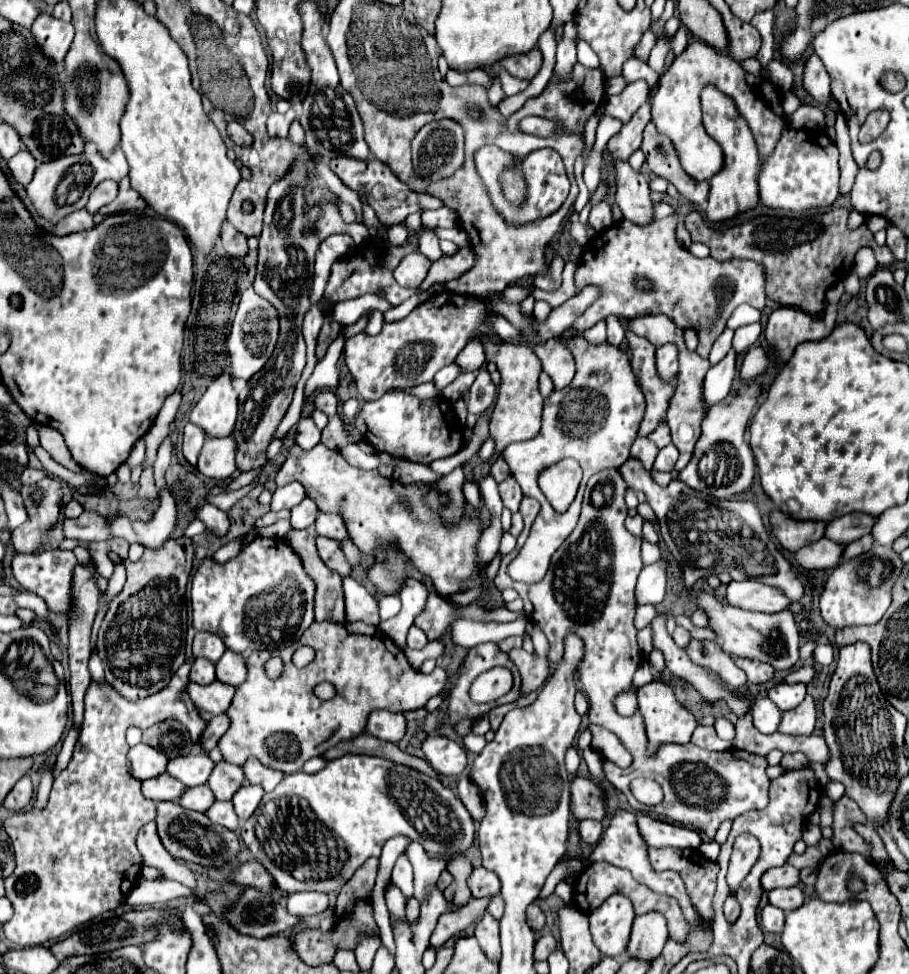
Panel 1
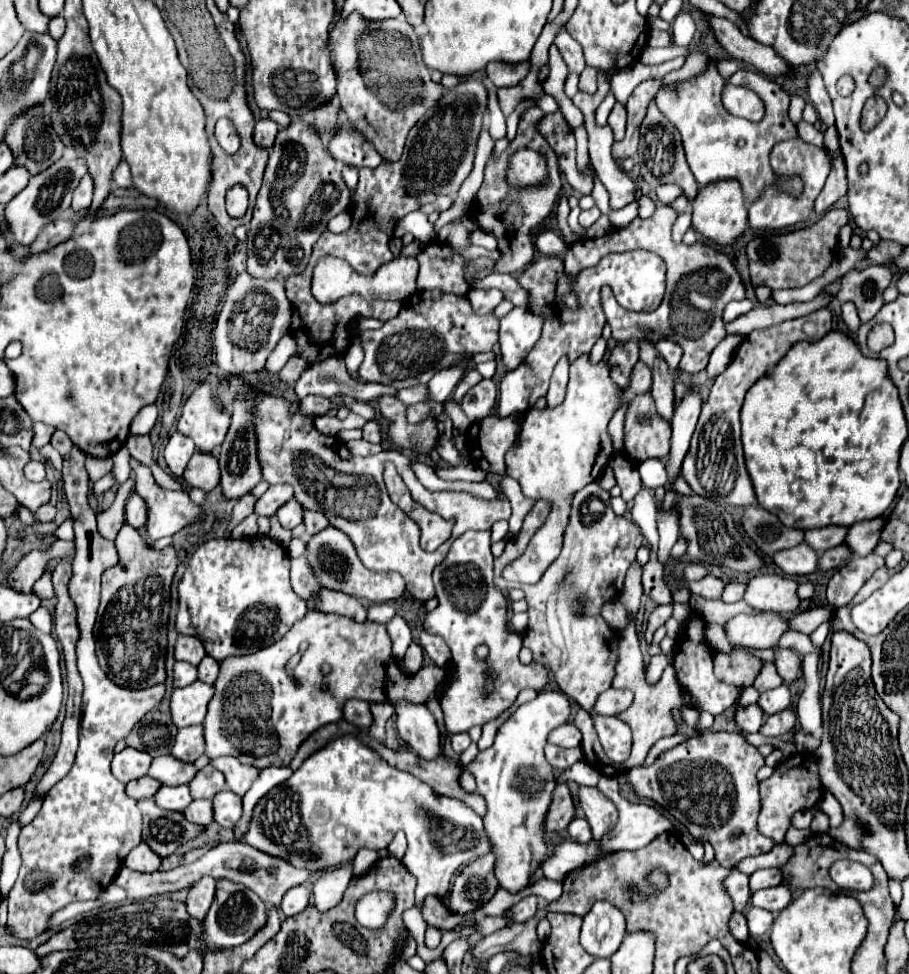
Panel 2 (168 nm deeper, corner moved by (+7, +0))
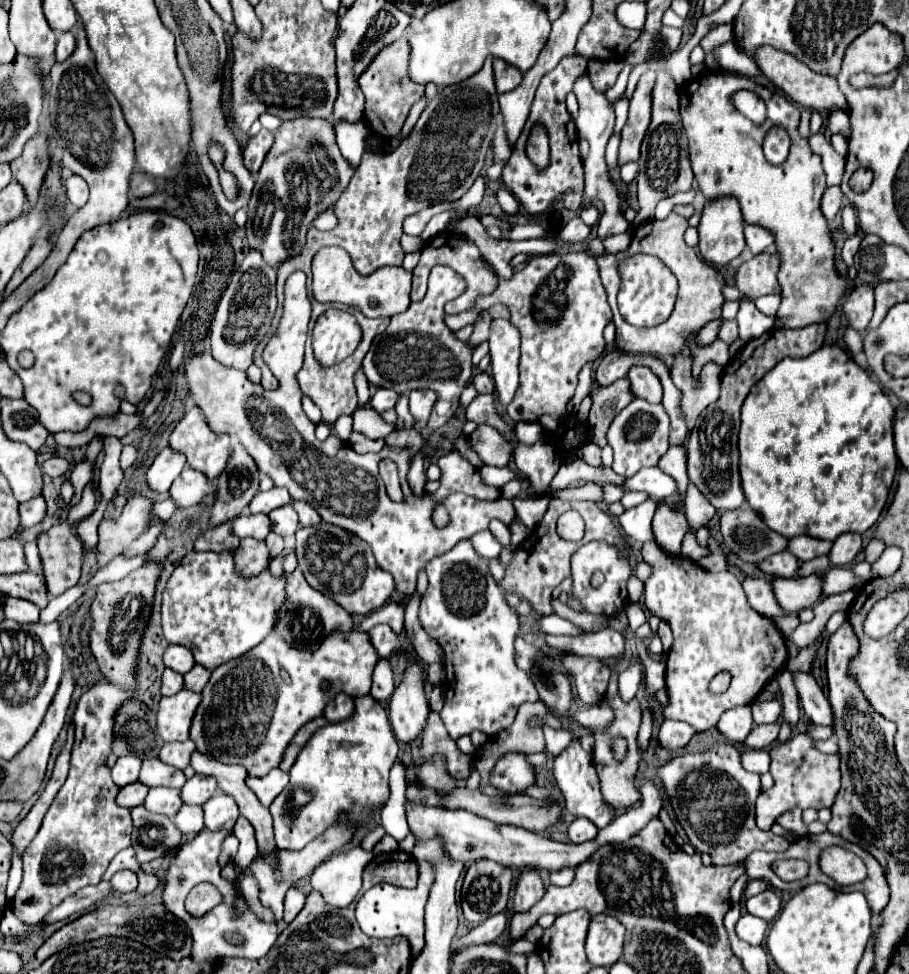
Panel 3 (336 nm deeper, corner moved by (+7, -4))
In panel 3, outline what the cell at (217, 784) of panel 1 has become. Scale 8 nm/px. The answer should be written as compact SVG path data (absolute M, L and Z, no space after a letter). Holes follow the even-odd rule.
M194 775L180 789L182 803L186 805L204 805L214 793L216 793L216 781L212 777L202 777L202 775Z

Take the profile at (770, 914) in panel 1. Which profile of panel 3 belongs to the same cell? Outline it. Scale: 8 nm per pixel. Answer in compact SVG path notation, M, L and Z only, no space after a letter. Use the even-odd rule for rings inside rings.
M746 913L740 917L740 921L736 923L736 935L738 939L750 943L750 945L760 945L764 935L766 935L766 929L768 929L768 923Z

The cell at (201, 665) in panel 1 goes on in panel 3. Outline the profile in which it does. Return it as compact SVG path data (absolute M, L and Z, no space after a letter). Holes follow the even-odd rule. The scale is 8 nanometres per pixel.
M164 669L160 693L162 693L164 697L170 697L170 695L176 695L180 689L182 689L182 675L174 673L172 669Z

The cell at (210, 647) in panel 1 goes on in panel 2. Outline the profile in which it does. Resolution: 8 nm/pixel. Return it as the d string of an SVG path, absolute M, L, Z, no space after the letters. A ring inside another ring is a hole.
M178 637L174 657L176 657L176 661L186 661L186 663L198 665L206 657L206 651L204 651L202 641L198 641L198 637Z

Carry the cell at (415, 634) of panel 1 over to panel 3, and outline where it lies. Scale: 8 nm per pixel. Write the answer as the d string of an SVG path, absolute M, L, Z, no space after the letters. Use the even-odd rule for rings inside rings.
M388 625L372 627L372 629L368 631L368 635L370 635L372 643L376 645L376 651L378 651L380 657L388 657L388 655L392 653L392 649L396 647L396 643L398 643L396 633L394 633Z

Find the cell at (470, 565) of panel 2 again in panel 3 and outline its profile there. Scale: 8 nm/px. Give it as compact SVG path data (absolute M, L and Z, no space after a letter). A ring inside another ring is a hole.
M470 539L458 541L450 551L426 565L428 589L420 601L420 625L434 637L446 655L444 709L440 717L452 739L480 729L488 737L514 723L516 711L526 701L538 701L534 683L514 663L514 637L518 615L504 603L486 561L474 551Z

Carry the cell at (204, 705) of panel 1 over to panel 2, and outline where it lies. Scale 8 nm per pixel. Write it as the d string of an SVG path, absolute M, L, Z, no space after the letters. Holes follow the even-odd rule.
M194 681L188 687L174 689L170 713L176 727L198 725L206 717L206 705L214 697L214 687L202 681Z

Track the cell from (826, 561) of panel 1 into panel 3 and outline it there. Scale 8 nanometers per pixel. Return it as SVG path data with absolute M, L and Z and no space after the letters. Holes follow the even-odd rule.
M782 551L782 553L776 553L768 559L764 559L762 563L758 563L758 569L766 575L774 575L774 577L794 577L796 575L796 569L798 569L800 561L790 557L790 553Z

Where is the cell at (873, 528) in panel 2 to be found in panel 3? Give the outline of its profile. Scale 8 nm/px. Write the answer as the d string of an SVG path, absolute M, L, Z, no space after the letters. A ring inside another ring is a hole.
M842 533L832 549L828 551L828 559L830 559L830 565L834 567L844 567L848 563L852 563L852 559L858 555L858 551L862 549L862 537L856 535L856 533Z

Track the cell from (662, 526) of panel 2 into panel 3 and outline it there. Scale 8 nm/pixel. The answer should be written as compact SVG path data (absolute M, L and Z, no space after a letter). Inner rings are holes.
M670 447L666 451L666 455L660 457L658 467L664 473L670 473L678 481L678 489L682 489L682 493L686 493L688 475L686 475L686 451L684 451L684 447Z

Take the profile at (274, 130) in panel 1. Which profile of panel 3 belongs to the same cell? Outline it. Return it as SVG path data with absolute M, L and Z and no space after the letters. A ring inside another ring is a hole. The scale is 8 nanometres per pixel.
M262 129L262 131L260 131L256 137L252 137L252 139L248 141L248 145L244 147L244 151L242 151L244 165L248 167L248 171L250 171L252 175L258 173L258 169L260 169L264 157L266 157L266 153L270 151L272 141L274 141L274 135L272 135L270 131Z

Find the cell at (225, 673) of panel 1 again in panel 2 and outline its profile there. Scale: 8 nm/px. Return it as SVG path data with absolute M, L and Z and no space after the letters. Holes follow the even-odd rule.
M204 657L202 663L198 665L198 679L208 685L216 683L218 673L220 673L220 663L214 657Z

